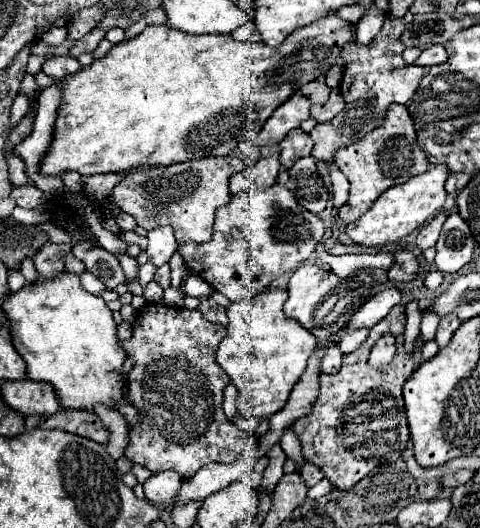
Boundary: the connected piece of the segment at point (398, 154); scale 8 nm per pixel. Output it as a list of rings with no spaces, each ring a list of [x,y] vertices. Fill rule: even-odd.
[[[391,104],[389,112],[385,116],[385,122],[377,130],[365,134],[353,146],[337,150],[335,164],[349,178],[349,184],[351,184],[349,202],[339,210],[339,218],[347,224],[361,218],[361,214],[365,214],[371,208],[371,204],[387,188],[403,184],[411,176],[417,176],[417,174],[423,174],[429,170],[427,156],[417,144],[413,120],[411,120],[407,108],[399,106],[399,104]]]

